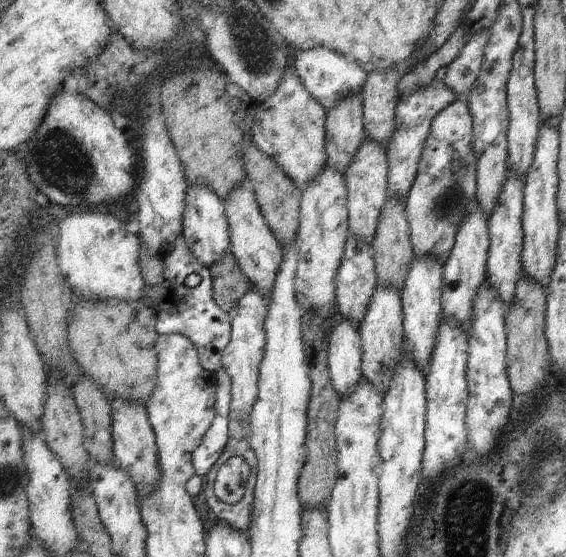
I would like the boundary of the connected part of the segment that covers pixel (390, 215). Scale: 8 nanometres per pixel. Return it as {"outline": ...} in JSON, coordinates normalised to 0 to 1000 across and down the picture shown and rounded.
{"outline":[[[687,355],[670,393],[663,431],[657,436],[666,481],[666,501],[675,513],[703,517],[707,526],[716,517],[717,499],[733,470],[733,443],[726,427],[726,400],[719,391],[717,357]]]}

